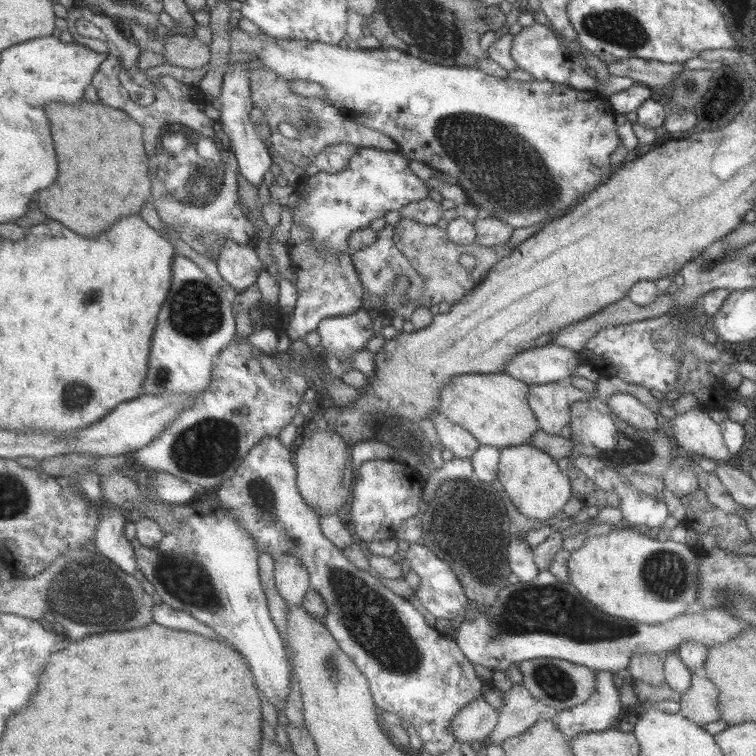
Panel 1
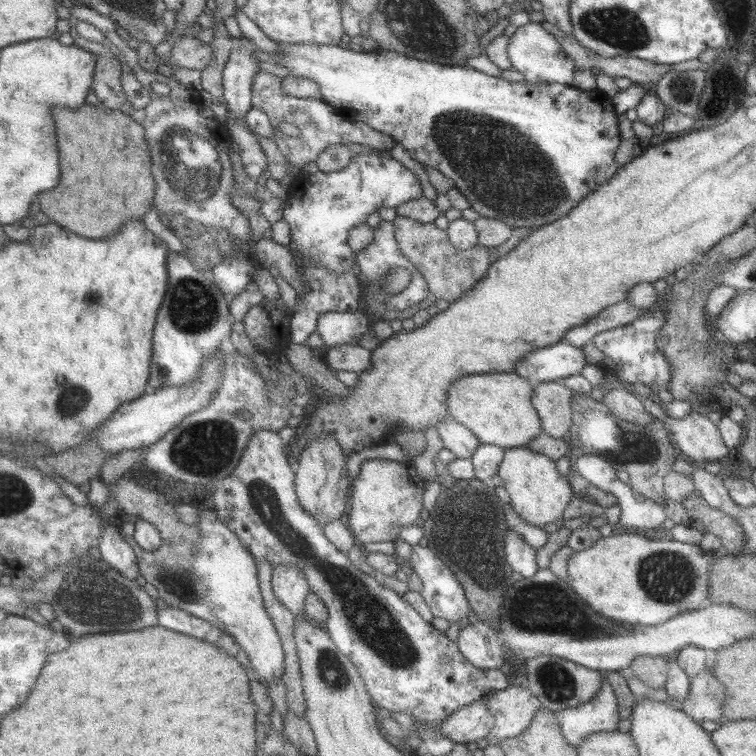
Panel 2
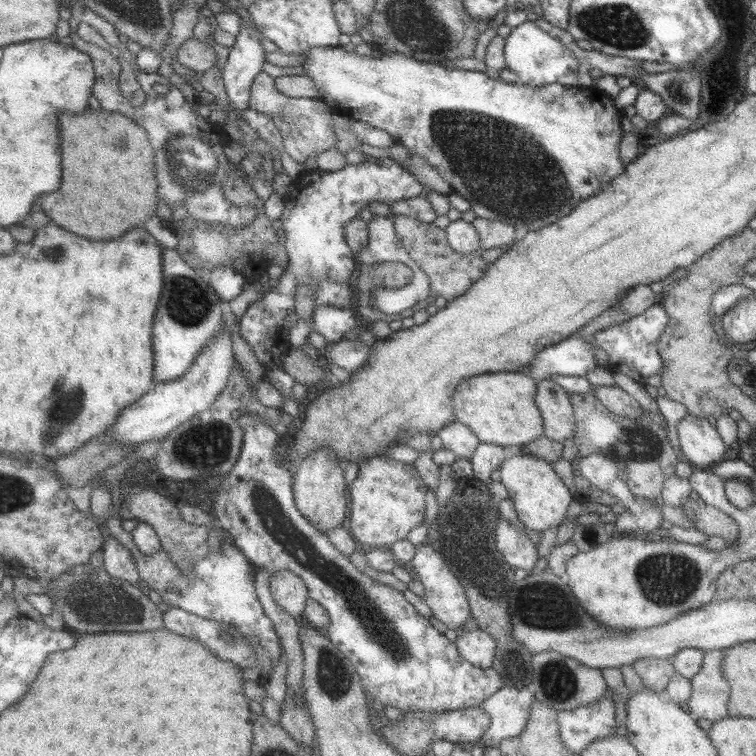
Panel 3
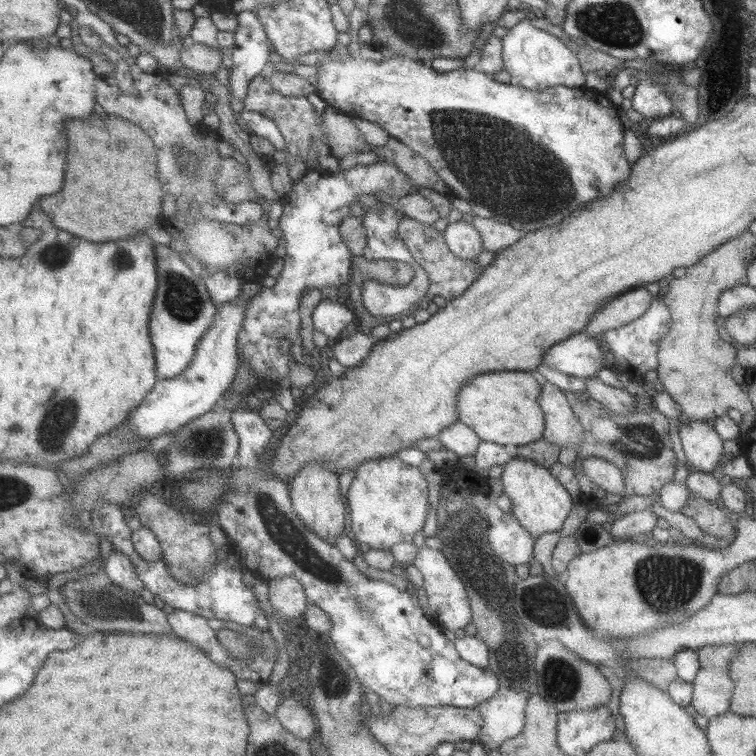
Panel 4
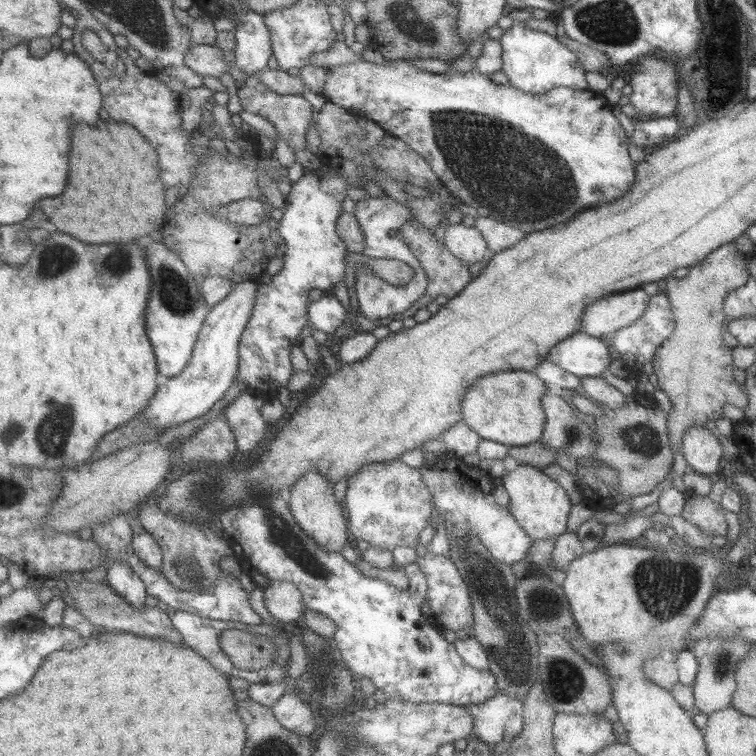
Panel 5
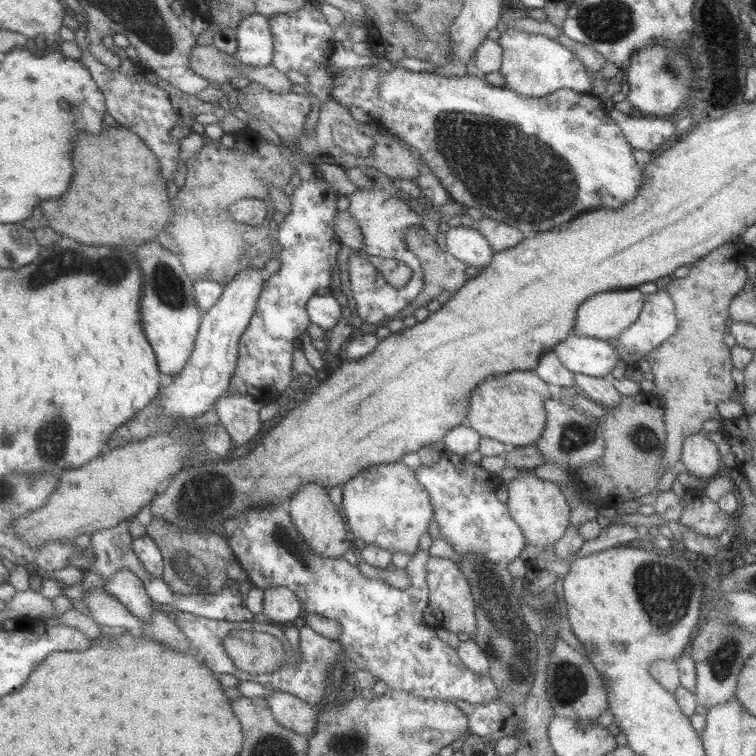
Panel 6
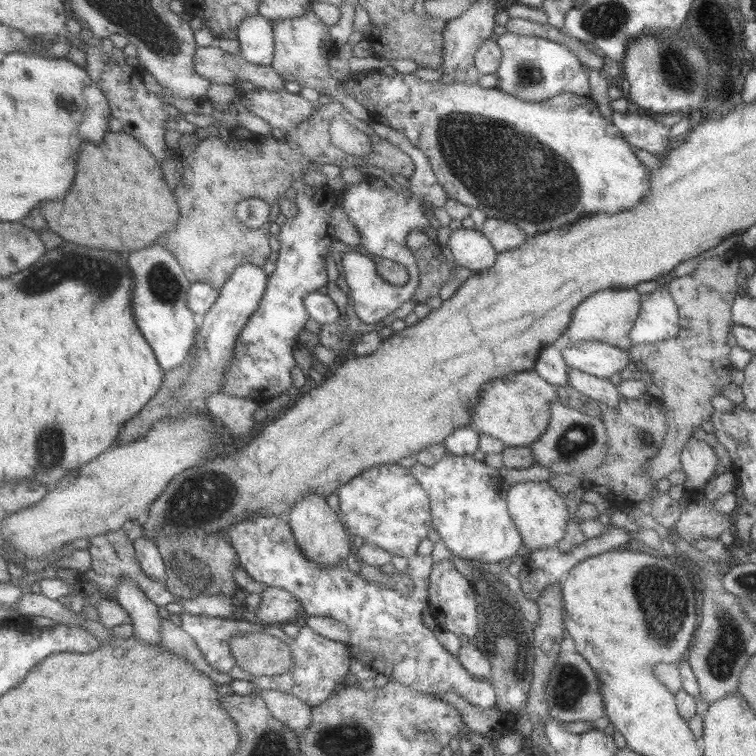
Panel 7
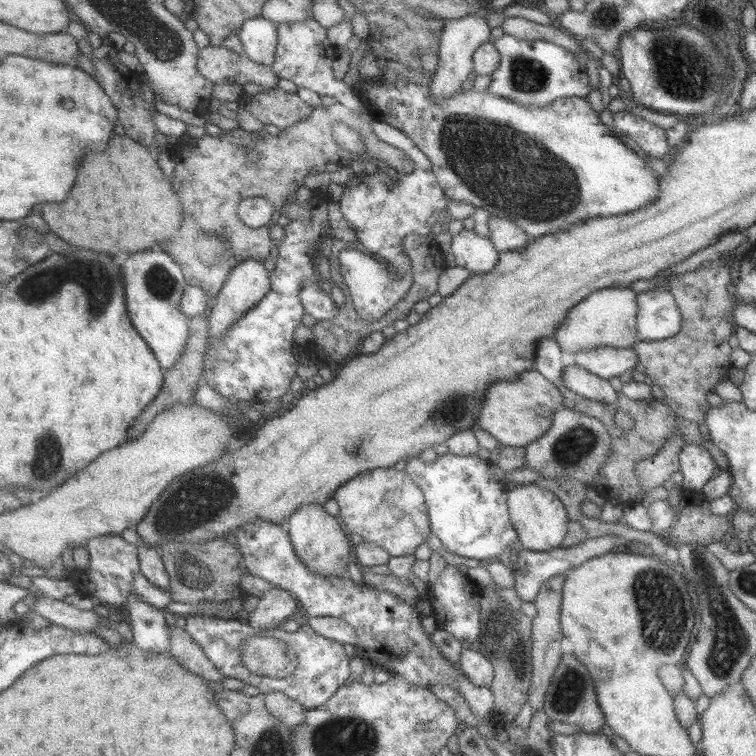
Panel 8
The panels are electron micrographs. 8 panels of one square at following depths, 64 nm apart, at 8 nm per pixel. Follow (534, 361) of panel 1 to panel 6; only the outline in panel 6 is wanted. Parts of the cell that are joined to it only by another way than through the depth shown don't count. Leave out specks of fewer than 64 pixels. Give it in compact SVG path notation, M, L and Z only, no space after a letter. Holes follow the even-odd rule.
M571 334L555 348L557 360L571 372L593 378L609 378L619 362L617 346L613 342Z

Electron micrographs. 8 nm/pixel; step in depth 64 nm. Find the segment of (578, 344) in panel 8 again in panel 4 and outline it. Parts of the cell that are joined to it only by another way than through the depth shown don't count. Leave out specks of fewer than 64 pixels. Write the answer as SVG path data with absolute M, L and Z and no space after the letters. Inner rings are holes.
M639 286L635 290L629 290L623 296L617 296L613 300L609 300L603 308L599 308L591 320L585 326L585 334L591 338L599 338L603 332L625 326L633 320L637 320L639 316L643 316L647 312L647 308L651 306L653 298L651 294L645 290L645 286Z

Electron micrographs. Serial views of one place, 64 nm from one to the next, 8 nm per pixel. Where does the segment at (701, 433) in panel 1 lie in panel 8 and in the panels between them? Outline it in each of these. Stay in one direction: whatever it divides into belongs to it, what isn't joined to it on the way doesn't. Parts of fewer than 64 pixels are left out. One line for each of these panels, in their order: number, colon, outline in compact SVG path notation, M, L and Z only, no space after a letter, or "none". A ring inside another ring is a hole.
2: M689 412L681 420L665 416L663 424L667 426L679 456L689 460L693 466L701 466L703 462L711 460L727 460L729 450L723 446L719 430L711 420L707 420L707 416L695 412Z
3: M685 416L679 420L677 424L677 440L679 440L679 450L681 450L681 458L685 462L689 462L693 466L693 470L709 470L713 464L719 464L721 456L725 454L727 446L721 442L719 434L715 432L715 428L709 424L709 420L705 418L695 418L695 416Z
4: M689 422L679 426L679 440L687 458L687 468L695 472L707 472L717 468L723 440L705 422Z
5: M705 426L689 428L681 440L683 440L681 452L687 462L687 470L701 476L715 474L719 460L723 458L723 450L721 444L717 442L717 434L705 430Z
6: M691 434L683 442L683 452L681 452L681 464L687 474L693 478L703 478L711 480L717 476L719 468L719 450L713 442L703 438L701 434Z
7: M689 438L681 450L681 468L685 472L685 490L703 490L717 474L717 458L713 450L699 440Z
8: M685 446L679 452L679 472L683 474L681 490L703 490L703 484L717 474L717 466L703 446Z

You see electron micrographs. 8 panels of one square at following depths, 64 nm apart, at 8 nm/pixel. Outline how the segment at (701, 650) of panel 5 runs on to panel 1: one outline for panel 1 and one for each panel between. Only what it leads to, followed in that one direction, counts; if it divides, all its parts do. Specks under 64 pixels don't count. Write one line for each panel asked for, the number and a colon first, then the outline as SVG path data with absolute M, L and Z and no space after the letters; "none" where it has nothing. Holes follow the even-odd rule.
1: M697 668L691 674L691 686L681 696L679 714L699 726L721 720L721 712L717 708L719 692L721 690L707 678L707 672L703 668Z
2: M705 668L703 672L691 676L691 690L687 698L681 702L683 704L681 710L695 722L703 720L719 722L723 720L723 700L725 700L723 684L717 680L711 668Z
3: M709 650L705 652L705 658L703 658L703 664L701 664L701 670L691 678L691 698L687 704L689 712L693 712L697 718L705 718L705 720L711 720L711 722L717 722L717 720L723 720L727 716L727 702L729 702L729 684L723 676L723 670L721 670L721 664L723 664L723 658L725 658L725 652L723 650Z
4: M739 644L699 648L699 672L695 676L695 682L691 682L691 706L699 716L711 720L719 714L729 712L731 696L735 690L735 684L729 676L729 666L737 652Z

